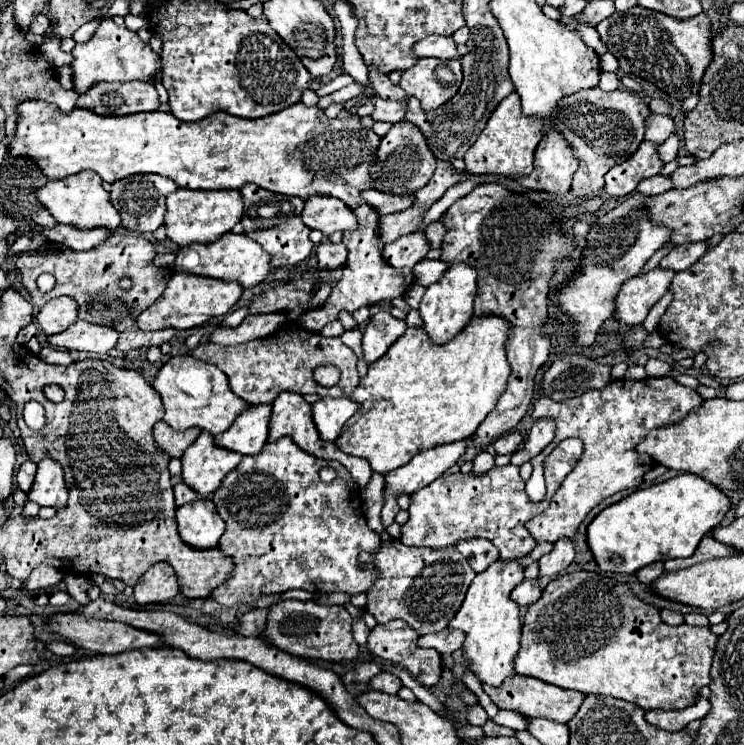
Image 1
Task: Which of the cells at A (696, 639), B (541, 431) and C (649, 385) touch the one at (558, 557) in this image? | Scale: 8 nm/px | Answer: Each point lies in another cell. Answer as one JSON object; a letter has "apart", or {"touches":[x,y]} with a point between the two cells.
{"A":{"touches":[561,572]},"B":"apart","C":{"touches":[562,538]}}

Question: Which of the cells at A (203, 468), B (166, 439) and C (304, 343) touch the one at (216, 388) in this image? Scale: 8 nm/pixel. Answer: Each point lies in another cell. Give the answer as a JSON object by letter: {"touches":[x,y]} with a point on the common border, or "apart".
{"A":{"touches":[207,432]},"B":{"touches":[179,430]},"C":{"touches":[223,373]}}

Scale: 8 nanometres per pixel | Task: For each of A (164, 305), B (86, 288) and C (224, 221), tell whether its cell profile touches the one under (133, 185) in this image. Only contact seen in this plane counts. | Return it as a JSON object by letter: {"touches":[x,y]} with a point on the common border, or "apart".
{"A":"apart","B":{"touches":[141,234]},"C":{"touches":[165,204]}}

